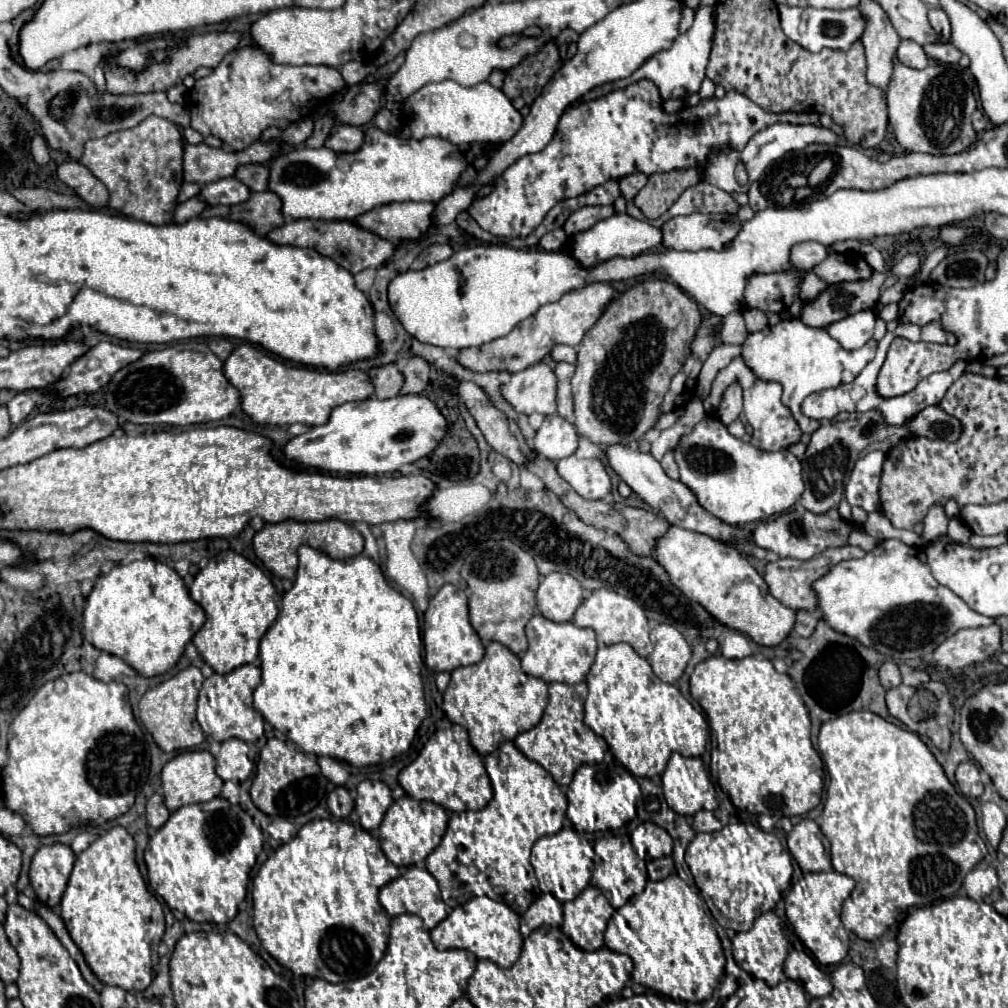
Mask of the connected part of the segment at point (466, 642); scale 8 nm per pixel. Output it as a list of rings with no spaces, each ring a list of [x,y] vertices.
[[[444,585],[428,605],[424,613],[424,663],[430,671],[454,671],[458,667],[480,663],[484,657],[484,645],[468,619],[468,597],[456,585]]]

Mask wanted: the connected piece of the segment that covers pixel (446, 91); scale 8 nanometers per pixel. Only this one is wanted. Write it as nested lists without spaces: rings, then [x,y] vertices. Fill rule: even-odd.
[[[456,81],[428,83],[410,95],[403,110],[407,125],[414,139],[442,137],[454,145],[462,143],[504,143],[516,135],[522,127],[522,115],[512,107],[506,95],[490,83],[478,83],[474,87],[462,87]]]

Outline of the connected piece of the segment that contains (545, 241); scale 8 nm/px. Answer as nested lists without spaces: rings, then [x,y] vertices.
[[[554,229],[550,233],[546,233],[542,239],[540,239],[540,247],[546,249],[546,251],[560,251],[566,243],[566,233],[562,229]]]

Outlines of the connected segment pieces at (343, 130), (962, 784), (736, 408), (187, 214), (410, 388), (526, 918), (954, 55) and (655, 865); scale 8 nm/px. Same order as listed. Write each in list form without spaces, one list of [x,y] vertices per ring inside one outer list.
[[[334,125],[334,131],[326,139],[326,147],[332,151],[358,151],[364,143],[364,133],[360,127],[352,125]]]
[[[964,761],[964,763],[958,765],[958,769],[956,769],[956,783],[958,783],[960,791],[968,799],[980,797],[982,791],[984,791],[984,787],[980,783],[980,771],[978,771],[976,763],[972,763],[972,761]]]
[[[732,383],[726,393],[724,393],[724,399],[718,407],[718,419],[724,423],[724,425],[730,425],[732,421],[738,419],[738,415],[742,413],[742,389],[738,387],[738,383]]]
[[[192,197],[192,199],[188,199],[188,201],[176,205],[172,219],[174,219],[176,223],[186,223],[186,221],[198,217],[198,215],[204,211],[204,207],[206,207],[206,205],[204,205],[200,199]]]
[[[412,357],[408,359],[408,363],[404,365],[402,369],[402,375],[406,379],[406,383],[402,385],[402,395],[408,395],[408,393],[422,393],[428,385],[428,371],[430,371],[430,365],[420,359],[420,357]]]
[[[540,895],[528,911],[521,916],[521,922],[532,932],[542,925],[560,927],[562,925],[562,903],[552,895]]]
[[[950,42],[942,45],[926,44],[923,49],[928,57],[942,64],[957,64],[962,56],[962,53]]]
[[[671,856],[650,860],[646,865],[649,880],[658,881],[665,879],[675,870]]]

